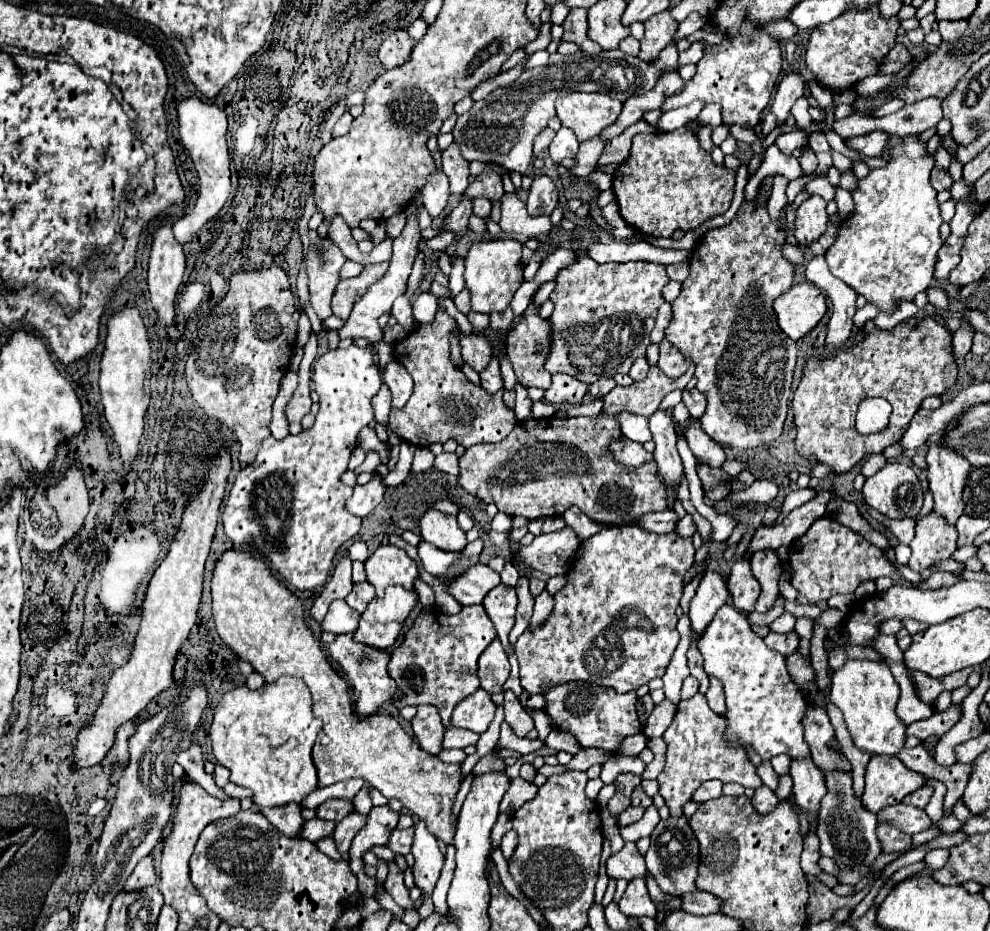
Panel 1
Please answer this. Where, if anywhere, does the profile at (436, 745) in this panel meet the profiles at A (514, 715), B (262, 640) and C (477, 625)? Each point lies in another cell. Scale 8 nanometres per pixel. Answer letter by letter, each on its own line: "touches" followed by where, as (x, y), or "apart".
A: apart
B: touches (423, 748)
C: touches (437, 711)

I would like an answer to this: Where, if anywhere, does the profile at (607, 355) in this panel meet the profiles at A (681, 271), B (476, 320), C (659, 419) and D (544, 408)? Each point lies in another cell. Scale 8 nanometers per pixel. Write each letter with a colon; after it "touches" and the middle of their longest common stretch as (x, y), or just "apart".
A: touches (666, 273)
B: apart
C: apart
D: apart

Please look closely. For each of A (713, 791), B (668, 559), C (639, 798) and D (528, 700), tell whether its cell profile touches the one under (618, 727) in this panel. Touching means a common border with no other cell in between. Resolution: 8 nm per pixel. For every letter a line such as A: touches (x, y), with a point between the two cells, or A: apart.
A: apart
B: touches (590, 682)
C: apart
D: touches (544, 700)

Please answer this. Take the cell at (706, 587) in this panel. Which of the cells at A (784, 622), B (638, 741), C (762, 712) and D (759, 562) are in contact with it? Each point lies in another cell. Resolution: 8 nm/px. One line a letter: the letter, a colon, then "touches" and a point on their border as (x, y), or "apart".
A: apart
B: apart
C: touches (711, 620)
D: apart

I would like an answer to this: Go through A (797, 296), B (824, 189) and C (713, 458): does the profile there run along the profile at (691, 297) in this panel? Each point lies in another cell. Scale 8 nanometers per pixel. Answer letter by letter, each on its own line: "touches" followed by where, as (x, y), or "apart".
A: touches (776, 316)
B: apart
C: touches (708, 435)

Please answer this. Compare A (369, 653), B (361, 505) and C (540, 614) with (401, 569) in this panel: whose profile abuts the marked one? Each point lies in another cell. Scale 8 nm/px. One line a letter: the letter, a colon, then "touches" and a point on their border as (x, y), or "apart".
A: apart
B: apart
C: apart

